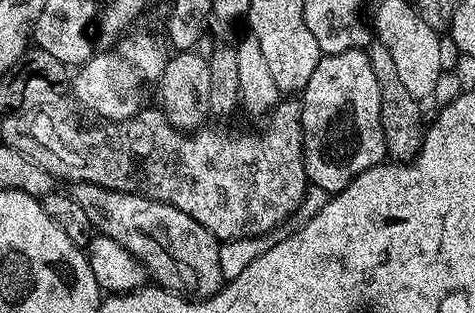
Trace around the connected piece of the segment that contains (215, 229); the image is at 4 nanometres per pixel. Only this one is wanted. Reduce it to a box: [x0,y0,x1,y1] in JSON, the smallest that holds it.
[27,99,308,243]

